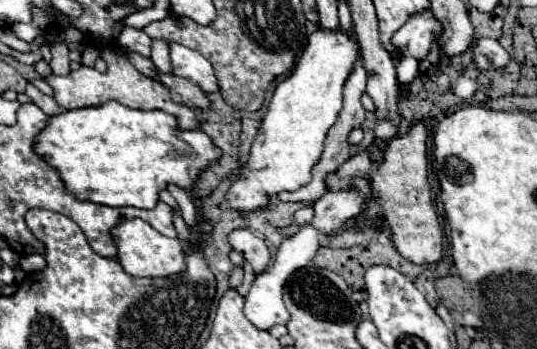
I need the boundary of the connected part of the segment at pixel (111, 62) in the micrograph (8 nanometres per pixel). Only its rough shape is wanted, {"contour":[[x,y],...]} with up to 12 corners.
{"contour":[[106,49],[106,73],[82,65],[44,81],[64,111],[114,99],[130,109],[160,109],[178,127],[198,127],[194,111],[168,89]]}

